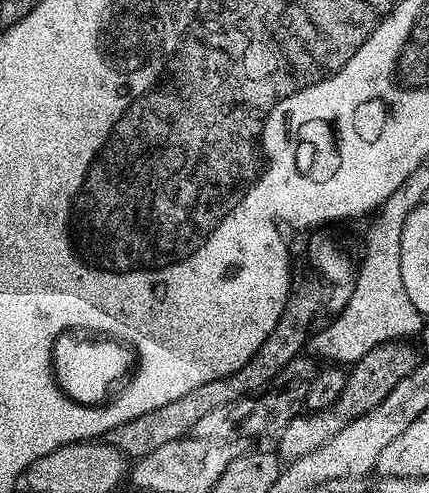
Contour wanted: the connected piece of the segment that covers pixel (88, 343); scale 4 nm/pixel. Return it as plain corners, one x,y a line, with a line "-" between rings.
73,329
59,339
55,363
57,375
52,381
58,392
71,403
91,409
109,409
109,405
117,405
117,401
129,393
127,371
142,366
137,349
127,339
107,333
83,333
83,329

